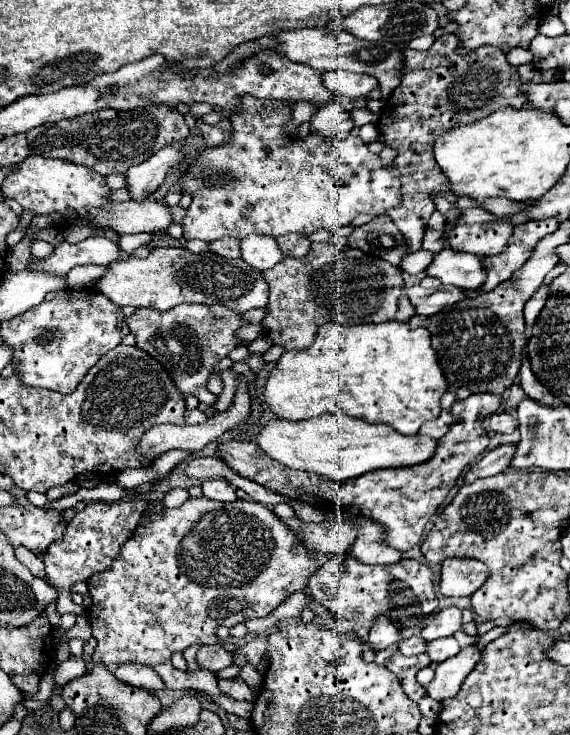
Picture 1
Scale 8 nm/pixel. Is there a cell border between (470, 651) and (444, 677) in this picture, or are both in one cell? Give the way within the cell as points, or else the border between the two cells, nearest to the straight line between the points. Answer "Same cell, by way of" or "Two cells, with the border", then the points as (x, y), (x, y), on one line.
Same cell, by way of (459, 670)

